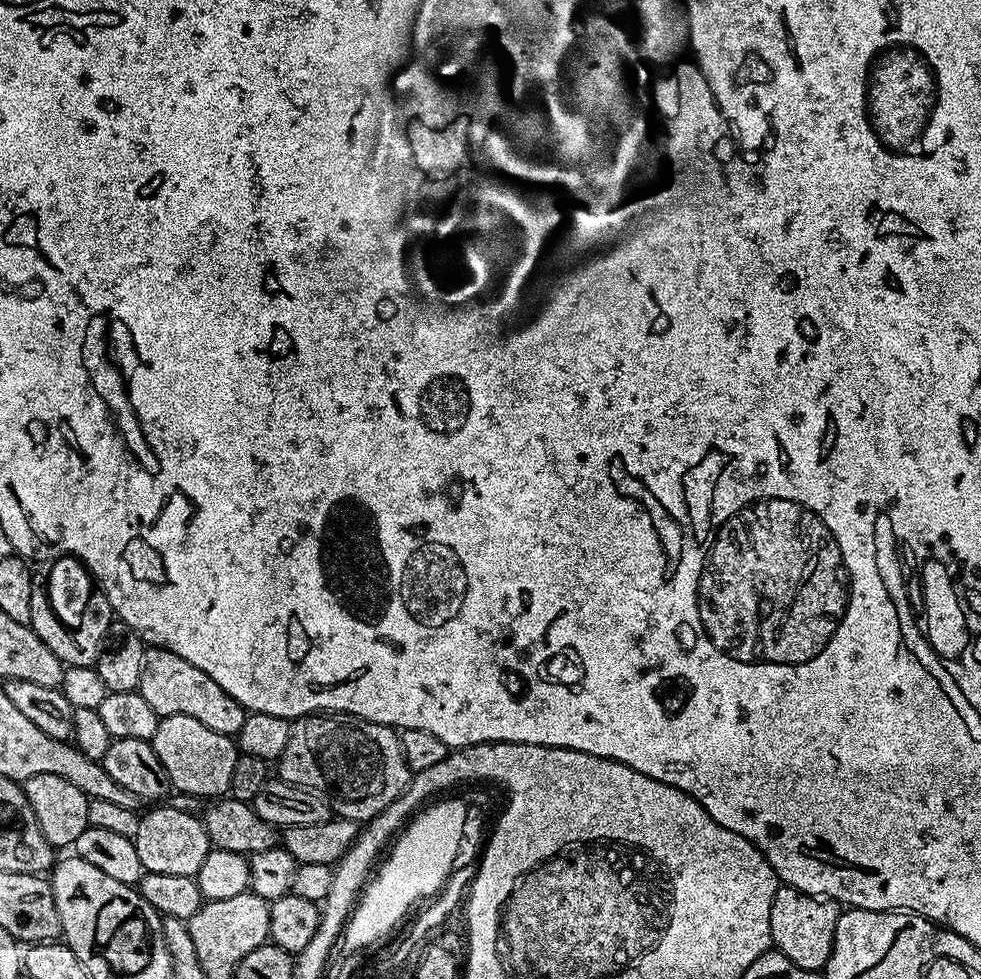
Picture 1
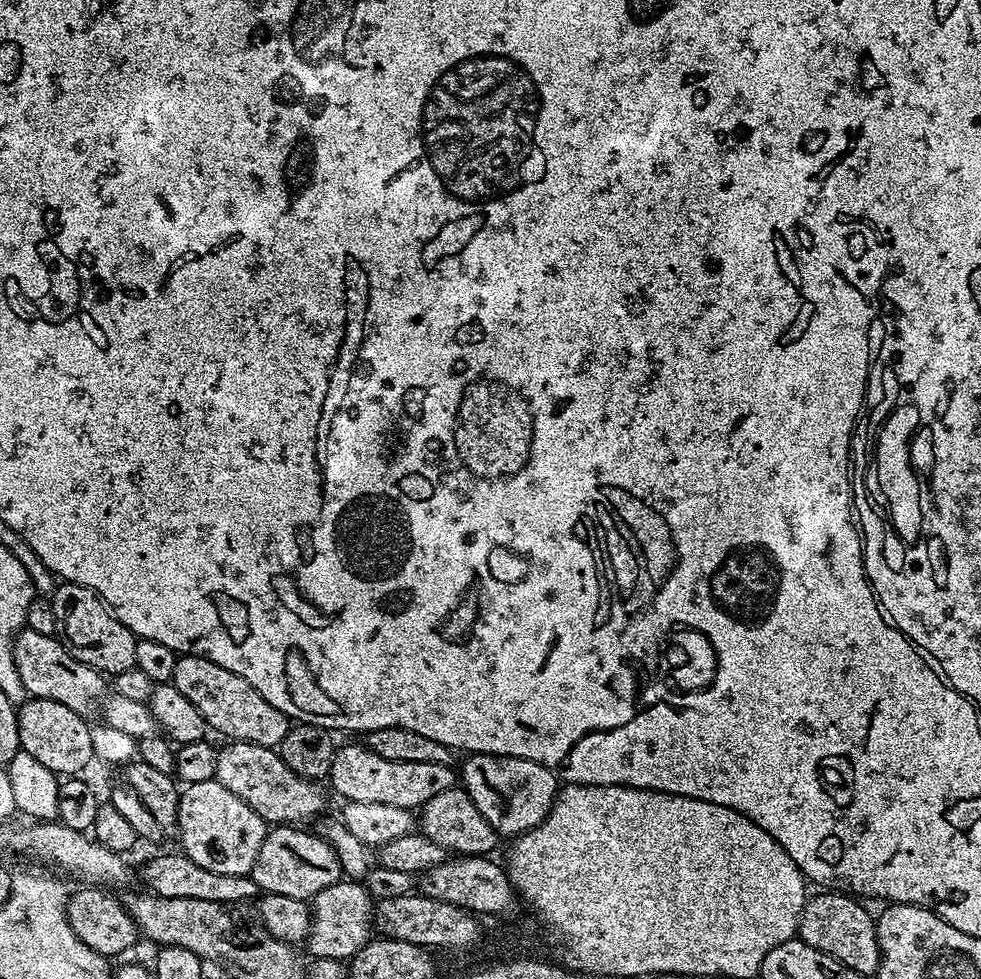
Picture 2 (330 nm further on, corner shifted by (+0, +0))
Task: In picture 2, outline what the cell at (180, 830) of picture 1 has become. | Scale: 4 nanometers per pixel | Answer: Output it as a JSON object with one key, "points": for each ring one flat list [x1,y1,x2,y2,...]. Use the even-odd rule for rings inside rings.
{"points":[[213,778,206,782,194,782,181,791,175,831,180,832,183,855,188,856,194,866,214,870,214,874,247,876,270,828,249,804,238,798,238,794,230,794,226,786]]}

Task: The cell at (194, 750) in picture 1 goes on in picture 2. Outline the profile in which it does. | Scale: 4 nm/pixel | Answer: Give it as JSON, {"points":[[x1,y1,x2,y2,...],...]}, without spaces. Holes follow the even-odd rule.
{"points":[[241,740,225,745,216,754,215,780,226,786,230,794,238,794,238,798,249,804,269,825,300,826,305,823,303,820,315,821,325,811,321,785,294,774,294,770,282,762,277,749,247,744]]}

